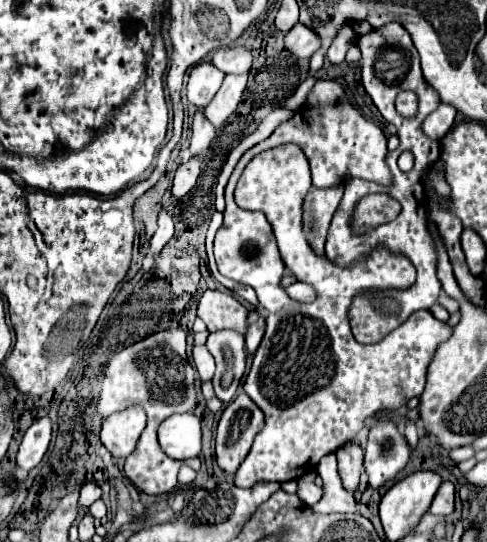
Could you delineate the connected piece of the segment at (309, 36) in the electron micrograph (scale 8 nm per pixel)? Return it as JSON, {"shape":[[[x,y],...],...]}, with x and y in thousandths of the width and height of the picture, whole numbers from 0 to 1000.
{"shape":[[[610,42],[589,65],[585,65],[585,87],[614,109],[622,105],[639,105],[655,87],[659,87],[659,72],[655,65],[639,54],[626,50],[622,42]]]}

